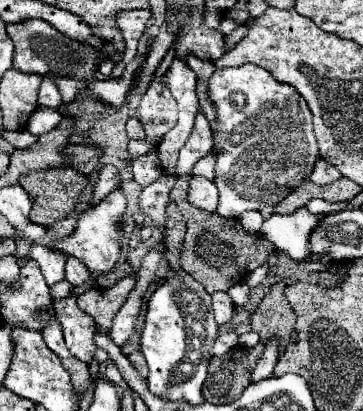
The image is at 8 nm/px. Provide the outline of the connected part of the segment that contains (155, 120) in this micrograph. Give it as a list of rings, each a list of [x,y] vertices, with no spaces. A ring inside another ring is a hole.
[[[176,42],[170,46],[170,50],[166,52],[166,56],[162,58],[158,72],[154,74],[152,82],[148,84],[140,104],[138,104],[138,120],[144,126],[146,138],[152,144],[158,144],[162,140],[162,136],[176,124],[178,120],[178,106],[174,96],[170,94],[168,88],[164,88],[162,84],[162,76],[166,72],[166,68],[172,64],[172,60],[176,58]]]

